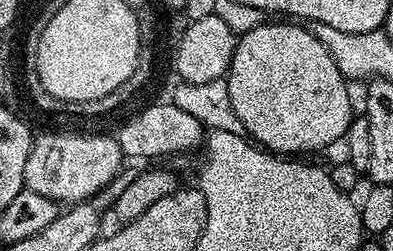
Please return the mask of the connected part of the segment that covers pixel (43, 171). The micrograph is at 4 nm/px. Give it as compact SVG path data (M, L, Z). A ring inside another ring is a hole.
M48 132L33 139L30 158L26 158L24 187L61 205L71 206L101 195L108 183L120 175L120 163L125 160L120 143L111 135L75 136L72 132Z

